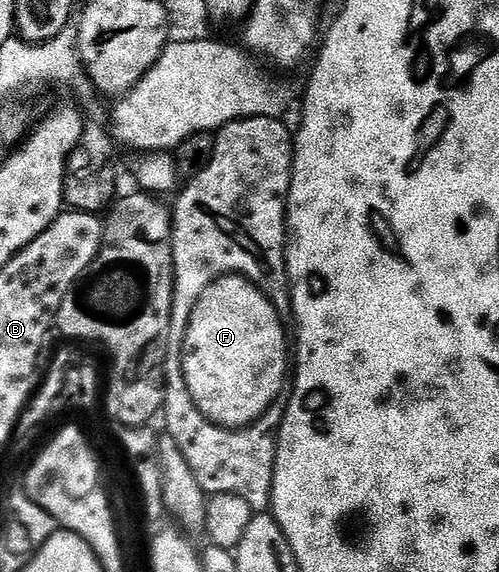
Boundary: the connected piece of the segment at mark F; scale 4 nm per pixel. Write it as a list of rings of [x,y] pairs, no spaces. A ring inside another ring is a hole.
[[[220,276],[203,290],[187,322],[181,343],[181,365],[185,385],[195,406],[212,424],[220,428],[245,428],[264,415],[287,384],[285,371],[291,368],[291,344],[285,341],[285,334],[287,328],[279,320],[275,306],[245,276]]]

